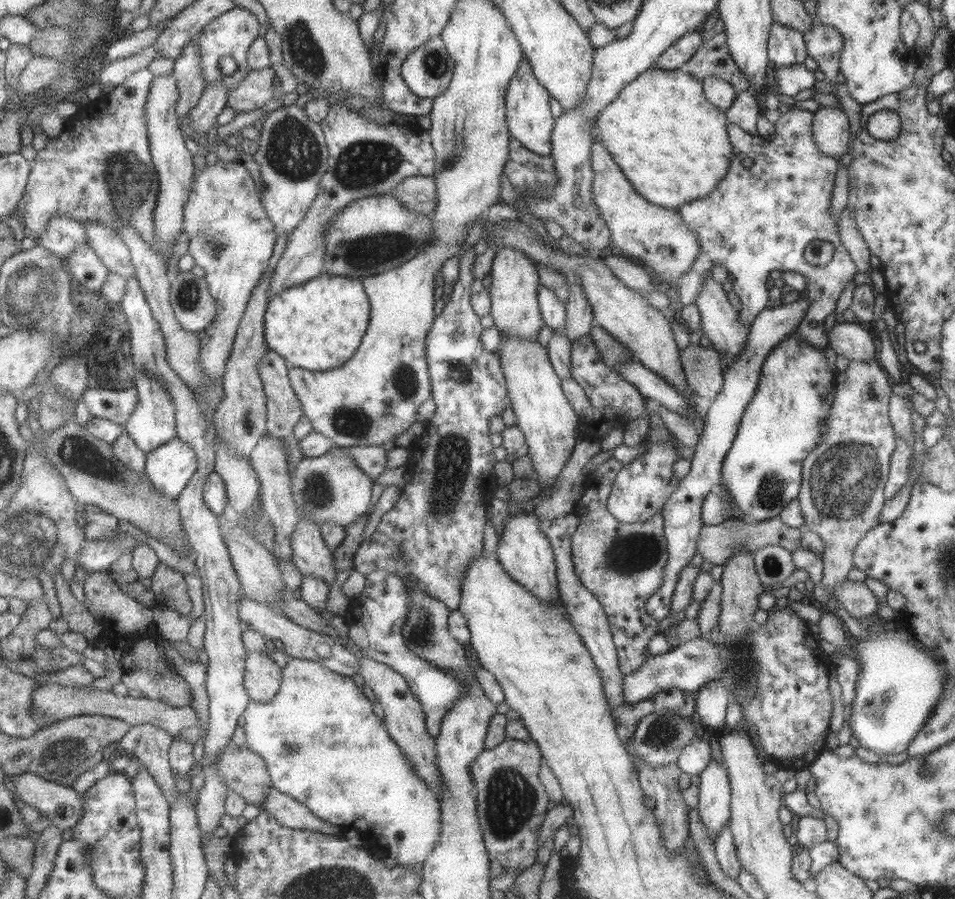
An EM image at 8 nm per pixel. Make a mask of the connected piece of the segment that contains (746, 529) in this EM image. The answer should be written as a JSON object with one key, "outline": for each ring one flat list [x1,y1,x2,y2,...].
{"outline":[[778,516,763,520,763,522,752,522,747,519,729,518,716,525,703,525,697,535,696,552,700,554,703,560,711,562,713,565,725,564,727,558,733,553,737,553,739,547,747,547,751,552,763,546,773,545,781,546,789,552,801,547,801,538,799,538,801,529,791,528,787,524,783,524]]}

